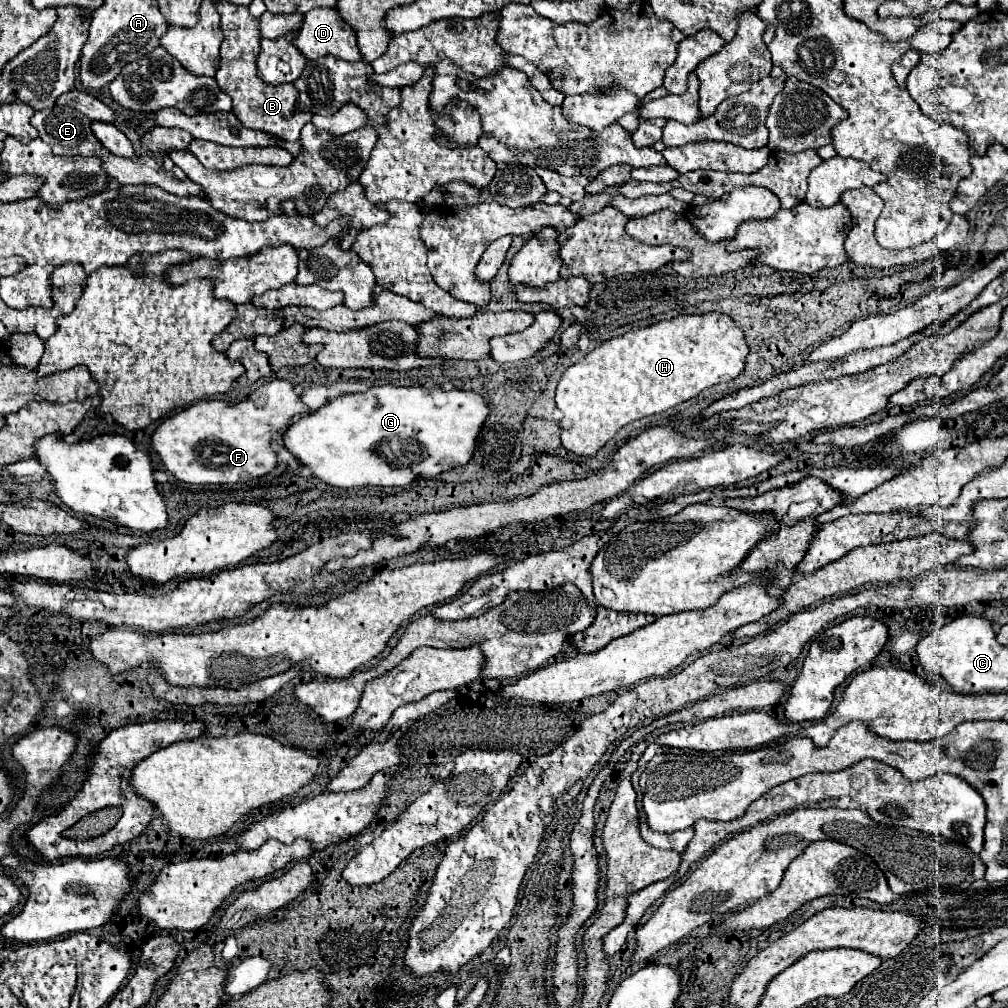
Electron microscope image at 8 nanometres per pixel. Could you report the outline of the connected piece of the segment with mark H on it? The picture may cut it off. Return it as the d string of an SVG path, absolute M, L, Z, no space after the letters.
M718 312L662 320L658 324L636 328L618 338L606 340L580 362L572 364L558 382L556 406L564 414L560 420L564 448L578 456L594 456L622 426L690 400L708 386L736 378L744 370L746 354L748 346L742 330L734 326L730 316Z

